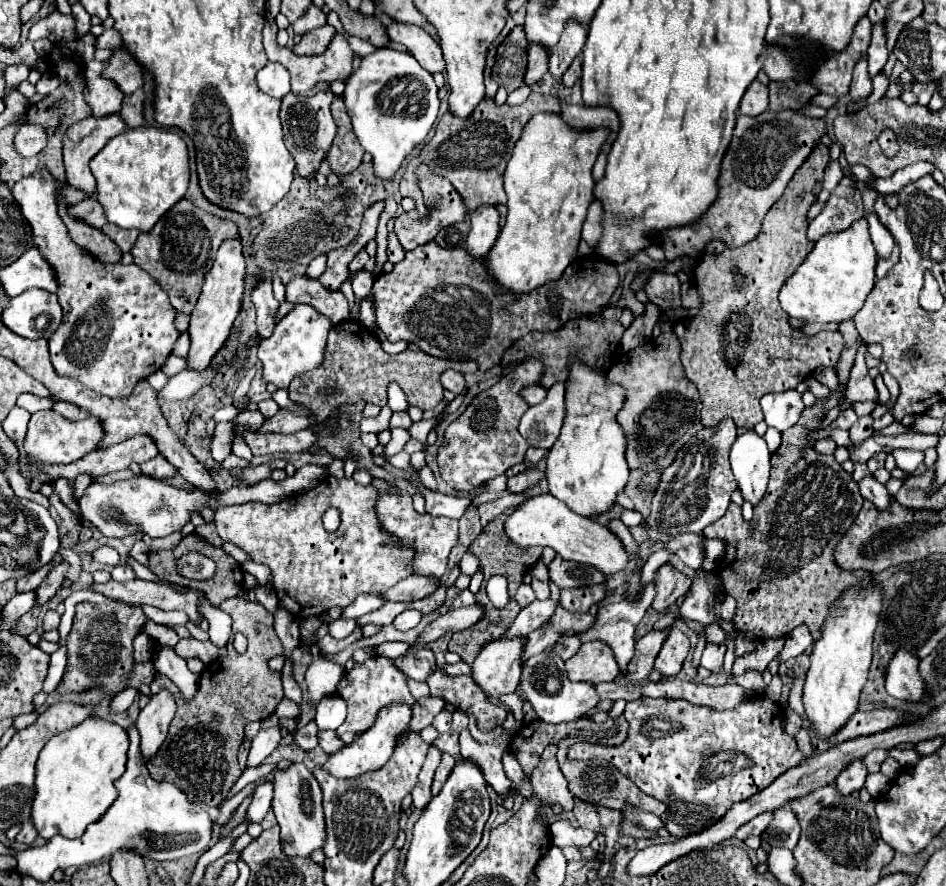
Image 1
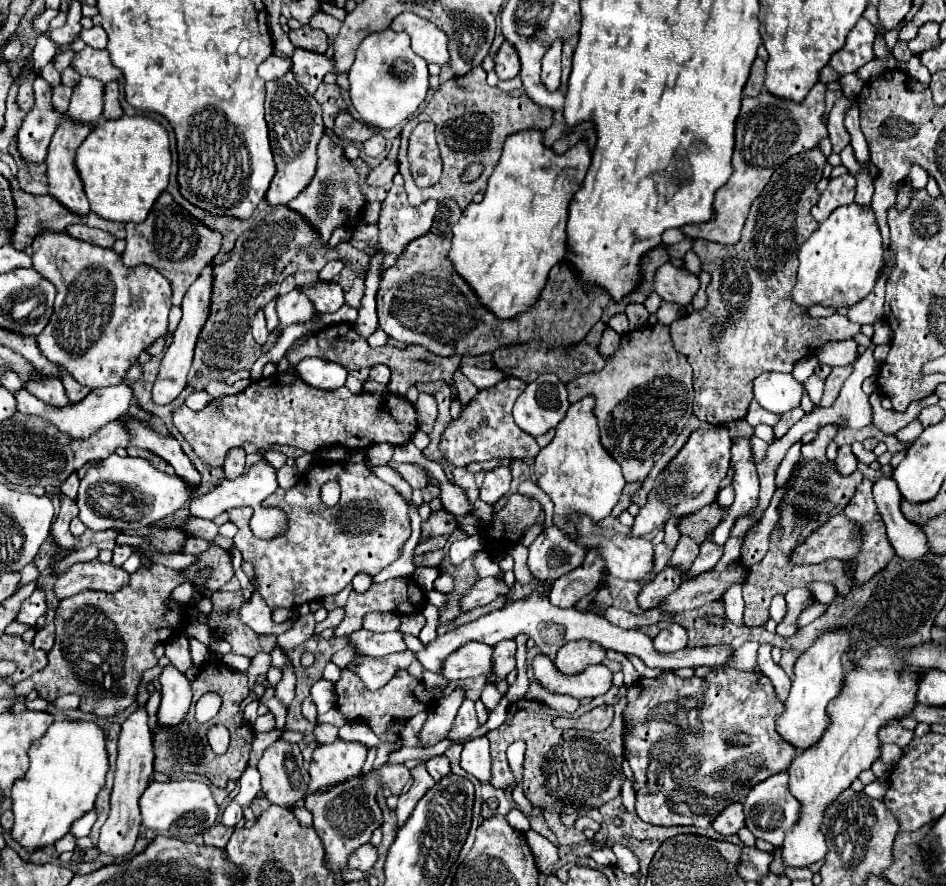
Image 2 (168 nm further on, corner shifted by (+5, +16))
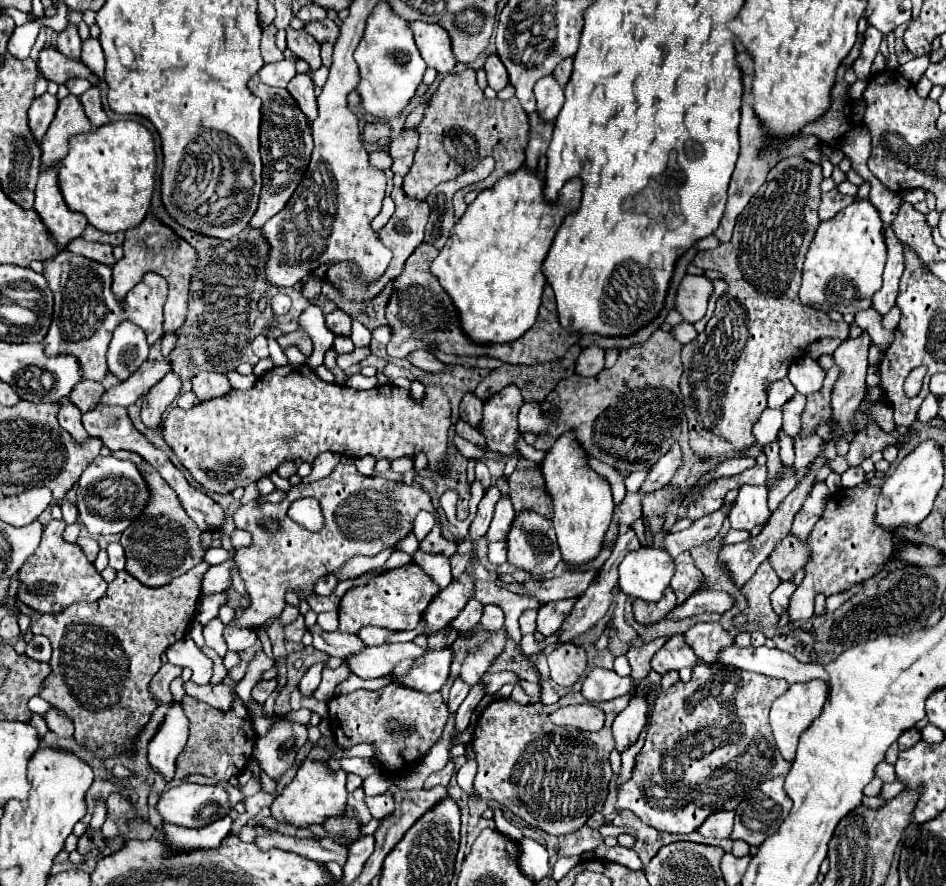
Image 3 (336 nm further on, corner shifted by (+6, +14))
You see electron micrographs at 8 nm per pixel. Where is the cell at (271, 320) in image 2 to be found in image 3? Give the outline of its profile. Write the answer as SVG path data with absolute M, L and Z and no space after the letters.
M268 340L268 348L275 367L288 364L288 359L276 340Z

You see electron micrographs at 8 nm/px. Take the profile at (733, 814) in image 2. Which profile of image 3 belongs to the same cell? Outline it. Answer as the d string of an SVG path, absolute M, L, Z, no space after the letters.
M716 812L710 814L698 828L696 832L700 832L702 836L712 836L712 838L728 838L728 834L732 832L732 822L734 822L734 812Z

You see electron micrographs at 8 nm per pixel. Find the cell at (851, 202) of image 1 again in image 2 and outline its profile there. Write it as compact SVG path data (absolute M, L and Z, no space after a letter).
M843 174L839 178L831 178L827 190L819 196L819 202L811 208L813 220L823 222L835 208L851 204L853 196L855 196L855 176Z

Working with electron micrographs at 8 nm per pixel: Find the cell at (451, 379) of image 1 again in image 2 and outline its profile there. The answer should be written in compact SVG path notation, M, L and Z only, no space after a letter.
M457 368L455 374L453 374L453 380L455 380L455 388L457 388L457 394L459 394L459 400L461 404L467 404L479 390L465 378L465 374Z

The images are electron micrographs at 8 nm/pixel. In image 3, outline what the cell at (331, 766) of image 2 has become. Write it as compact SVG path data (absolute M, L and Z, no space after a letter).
M304 760L296 778L272 802L270 814L280 824L308 828L312 824L324 824L328 818L342 818L346 814L346 796L346 772L332 772L326 762Z

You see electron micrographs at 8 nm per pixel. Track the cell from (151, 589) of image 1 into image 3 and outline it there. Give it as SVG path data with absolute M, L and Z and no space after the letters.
M50 520L42 528L40 546L18 570L20 588L16 592L16 600L40 614L60 614L72 604L96 602L106 594L108 584L100 578L100 572L86 560L76 544L68 544L62 540L64 528L64 520Z

